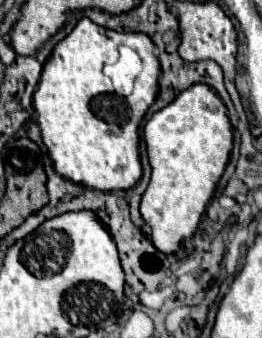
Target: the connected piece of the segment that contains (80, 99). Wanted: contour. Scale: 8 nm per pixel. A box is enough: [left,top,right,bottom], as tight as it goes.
[34,17,160,191]

